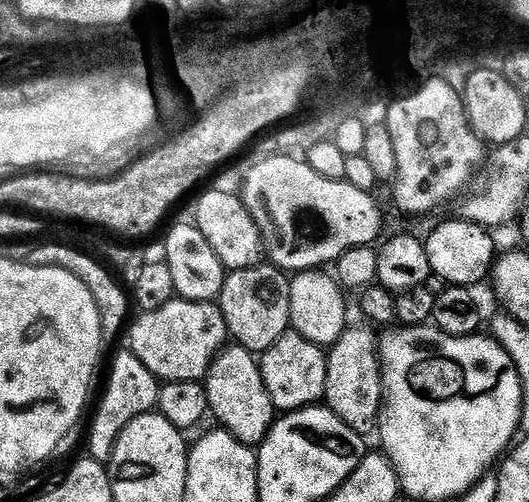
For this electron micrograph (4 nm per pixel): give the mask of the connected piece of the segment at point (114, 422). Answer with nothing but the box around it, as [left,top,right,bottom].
[90,351,160,463]

